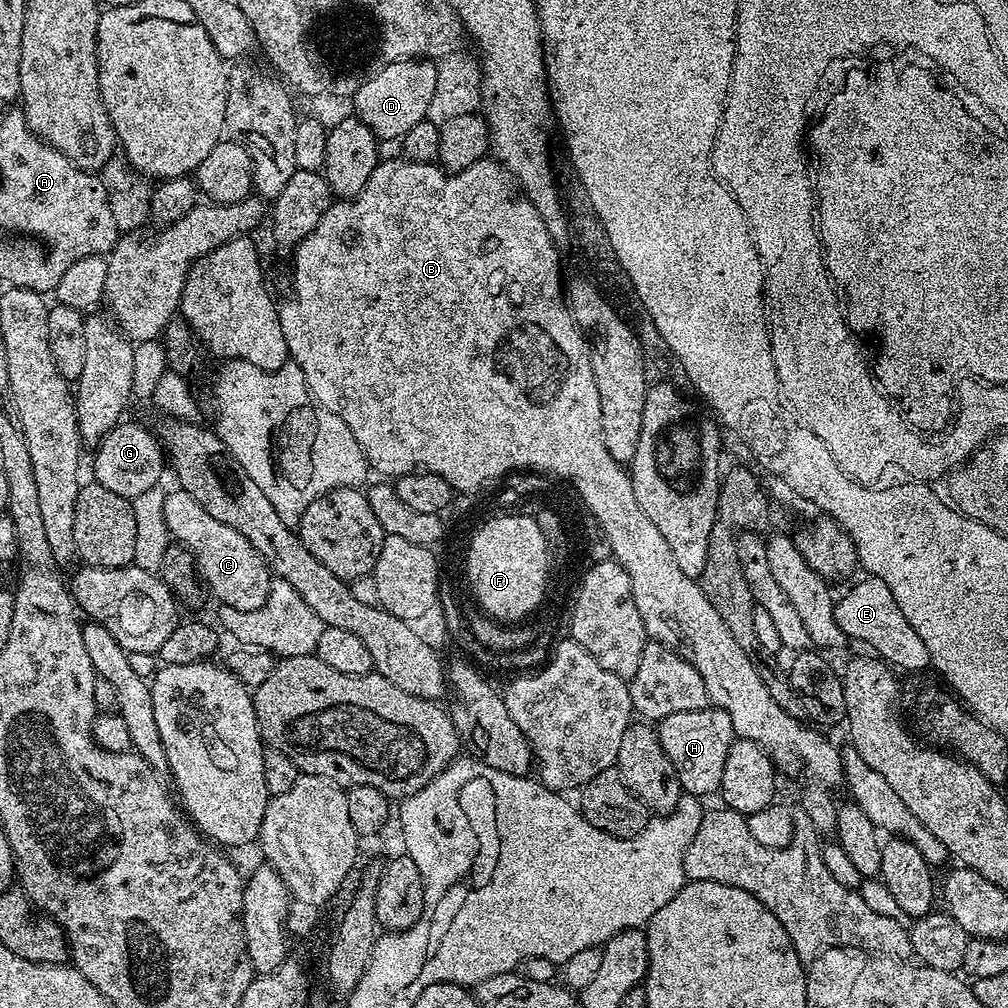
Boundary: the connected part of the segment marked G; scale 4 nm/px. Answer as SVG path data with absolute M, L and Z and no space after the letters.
M121 422L104 435L104 439L95 445L96 461L92 468L96 471L95 483L106 486L106 490L114 490L114 494L122 494L134 498L154 485L161 483L164 468L166 472L166 453L158 439L157 433L140 424Z

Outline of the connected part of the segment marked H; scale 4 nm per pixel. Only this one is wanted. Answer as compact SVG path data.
M715 706L702 710L682 710L682 714L670 714L659 720L655 729L662 742L662 750L666 750L666 758L670 758L678 770L681 789L697 798L715 797L720 790L726 754L730 754L732 741L737 739L730 714Z

